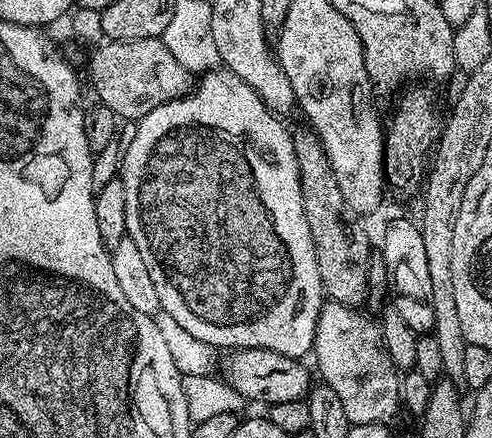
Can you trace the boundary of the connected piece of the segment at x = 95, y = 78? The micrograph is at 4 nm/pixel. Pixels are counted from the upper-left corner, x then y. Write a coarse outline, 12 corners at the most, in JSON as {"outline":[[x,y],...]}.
{"outline":[[162,38],[96,45],[87,78],[116,119],[188,93]]}

